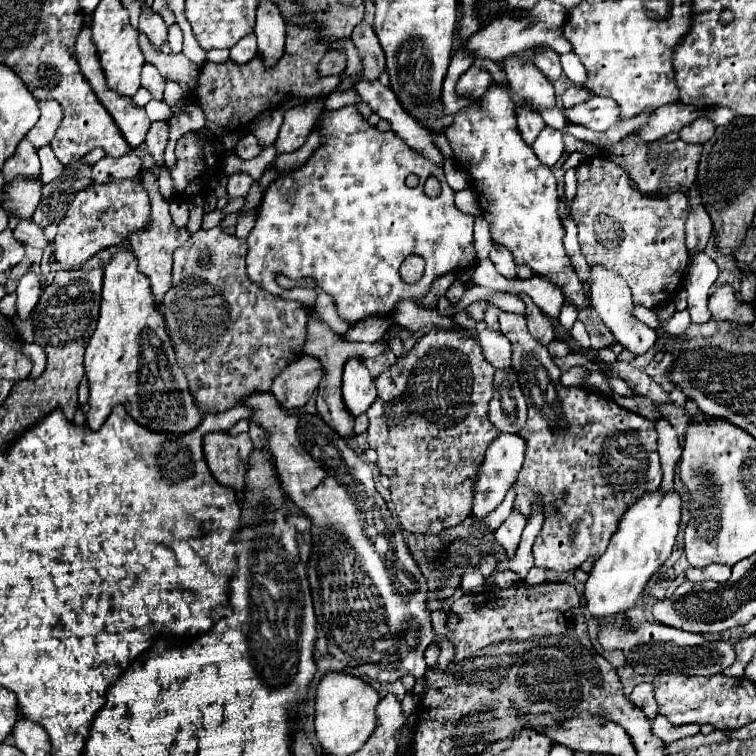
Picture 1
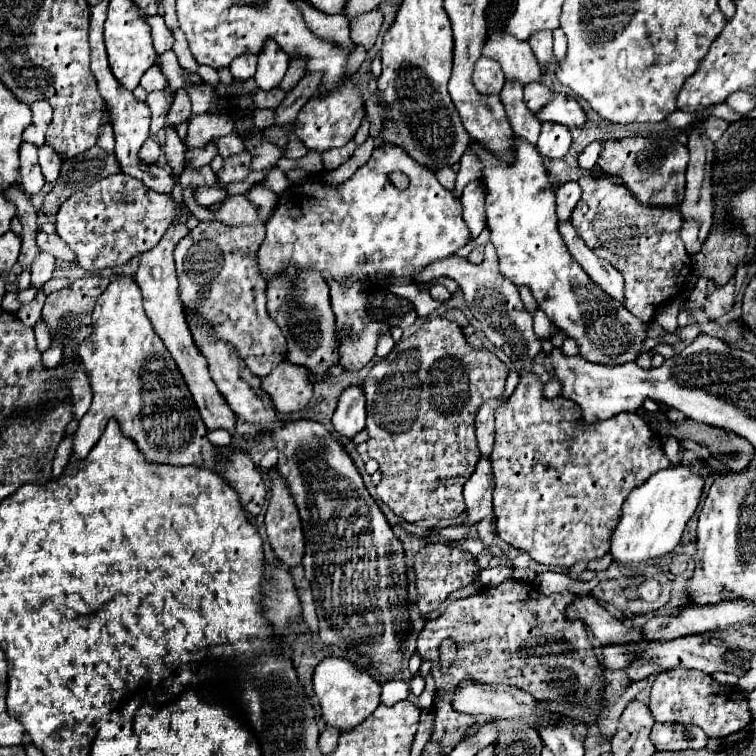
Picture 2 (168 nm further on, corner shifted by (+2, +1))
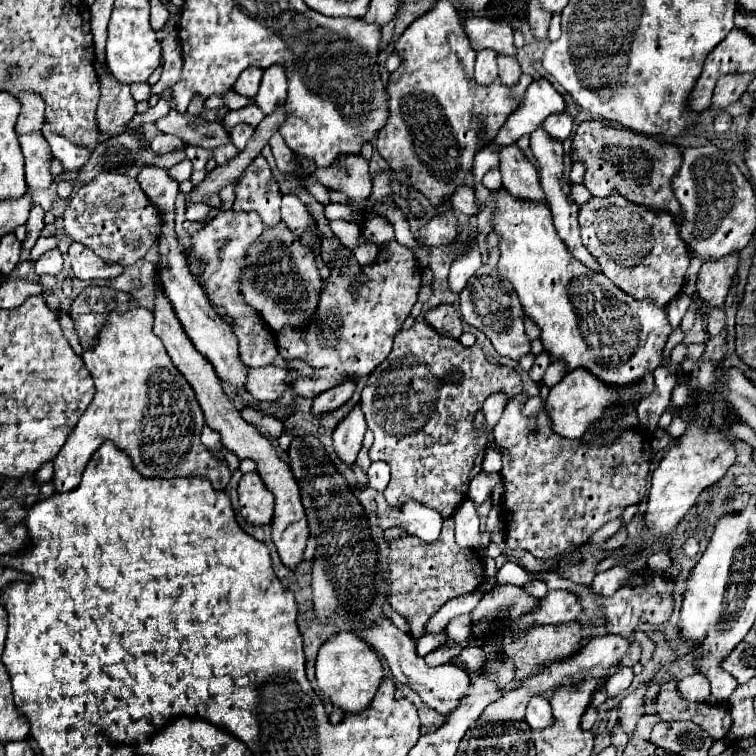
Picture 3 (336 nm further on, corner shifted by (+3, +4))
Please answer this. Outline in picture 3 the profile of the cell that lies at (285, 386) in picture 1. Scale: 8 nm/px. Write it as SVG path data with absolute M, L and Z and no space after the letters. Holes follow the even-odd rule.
M274 365L250 369L244 389L258 401L276 401L280 393L284 393L288 387L286 383L288 369L280 369Z

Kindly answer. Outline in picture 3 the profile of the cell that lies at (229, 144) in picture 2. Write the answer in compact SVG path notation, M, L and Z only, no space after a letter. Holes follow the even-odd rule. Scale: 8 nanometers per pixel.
M170 111L162 119L158 119L156 129L162 133L172 133L180 135L188 145L194 147L204 147L204 149L214 149L230 141L226 129L220 123L208 123L200 117L192 115L180 115L178 111Z

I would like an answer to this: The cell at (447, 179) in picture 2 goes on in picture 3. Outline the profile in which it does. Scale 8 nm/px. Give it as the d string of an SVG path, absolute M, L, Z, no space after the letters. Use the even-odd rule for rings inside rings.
M466 185L454 195L454 199L450 199L450 203L452 203L452 207L456 211L460 211L464 215L478 215L482 211L482 207L484 207L484 203L478 203L476 201L474 189L472 187L466 187Z

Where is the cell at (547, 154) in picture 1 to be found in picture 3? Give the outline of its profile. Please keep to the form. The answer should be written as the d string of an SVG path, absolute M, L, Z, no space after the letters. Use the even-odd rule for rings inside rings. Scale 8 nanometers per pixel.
M568 111L564 113L556 113L556 115L550 115L542 127L552 135L556 137L558 141L564 141L570 133L572 133L572 115Z

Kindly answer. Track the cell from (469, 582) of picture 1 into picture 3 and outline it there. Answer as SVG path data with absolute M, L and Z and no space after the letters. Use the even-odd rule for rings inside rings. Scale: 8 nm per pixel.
M480 471L472 481L470 481L470 489L468 489L468 499L472 499L474 503L484 503L490 495L492 495L492 491L494 491L494 487L498 485L502 481L502 477L500 477L500 473L496 473L496 475L492 475L492 473L486 473L486 471Z

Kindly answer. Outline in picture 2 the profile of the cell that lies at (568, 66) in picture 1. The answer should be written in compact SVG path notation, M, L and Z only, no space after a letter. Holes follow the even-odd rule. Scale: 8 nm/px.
M561 28L553 31L553 53L557 61L561 60L567 52L567 38Z

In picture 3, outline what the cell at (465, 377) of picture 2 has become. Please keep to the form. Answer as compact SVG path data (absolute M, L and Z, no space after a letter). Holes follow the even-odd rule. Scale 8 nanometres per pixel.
M416 321L412 329L400 331L394 337L392 353L368 377L360 401L368 429L374 431L374 443L368 451L370 459L384 461L392 469L392 479L384 491L390 505L400 509L406 501L414 499L436 509L442 519L448 519L456 511L456 507L466 499L468 483L482 471L486 455L488 441L474 429L474 417L482 409L484 401L496 391L502 391L508 399L520 395L520 375L510 367L490 363L478 345L464 347L460 341L436 333L424 321Z

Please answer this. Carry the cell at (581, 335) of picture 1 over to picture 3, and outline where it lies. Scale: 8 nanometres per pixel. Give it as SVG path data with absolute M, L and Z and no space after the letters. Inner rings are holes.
M554 361L554 363L550 363L550 367L546 369L542 383L544 383L546 387L554 387L562 377L564 377L564 363Z

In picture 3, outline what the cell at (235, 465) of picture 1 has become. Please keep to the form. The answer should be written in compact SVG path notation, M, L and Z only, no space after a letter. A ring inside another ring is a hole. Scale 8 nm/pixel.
M246 473L238 485L240 513L250 525L270 525L274 517L274 495L256 473Z

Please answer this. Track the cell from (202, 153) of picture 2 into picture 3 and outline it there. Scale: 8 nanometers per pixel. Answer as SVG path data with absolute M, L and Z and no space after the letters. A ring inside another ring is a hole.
M184 159L184 161L178 163L176 167L172 167L172 171L168 171L168 175L170 175L174 181L178 181L178 183L188 181L190 175L192 175L192 163L190 163L188 159Z

